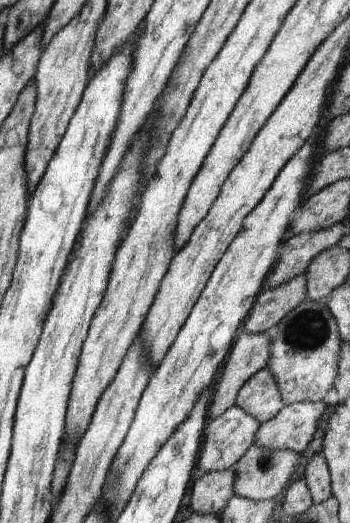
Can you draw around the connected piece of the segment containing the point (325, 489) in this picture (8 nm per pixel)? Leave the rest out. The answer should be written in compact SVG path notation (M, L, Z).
M315 453L306 464L303 478L314 503L324 502L332 496L331 476L323 454Z

